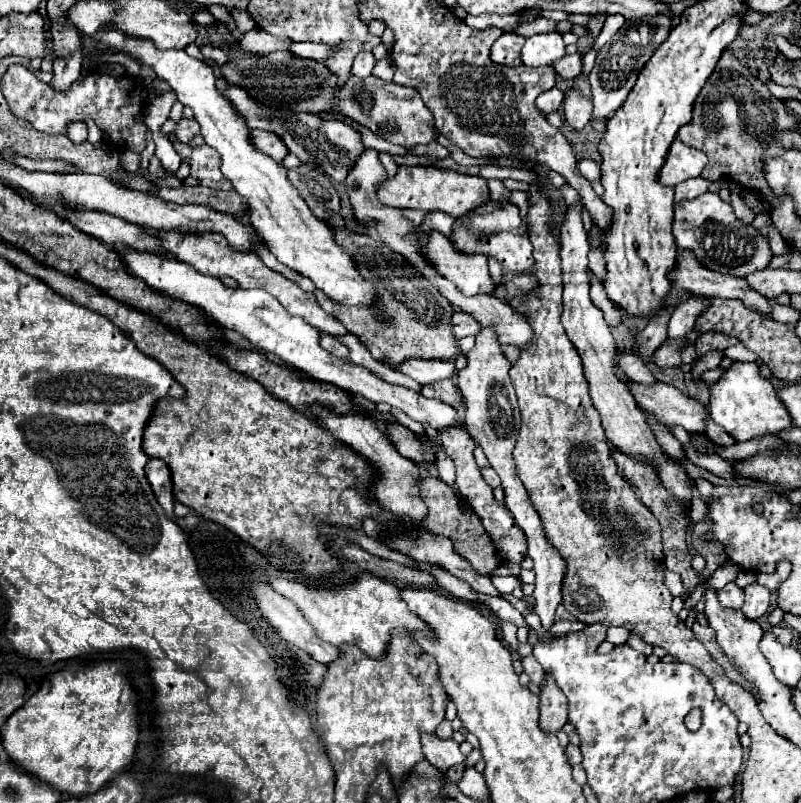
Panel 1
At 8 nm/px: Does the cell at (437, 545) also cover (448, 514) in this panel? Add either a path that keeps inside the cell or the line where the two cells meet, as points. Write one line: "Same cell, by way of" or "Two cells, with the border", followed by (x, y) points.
Two cells, with the border (419, 530), (431, 531), (432, 533), (450, 538), (453, 541), (457, 554), (466, 558), (479, 574), (488, 575)

